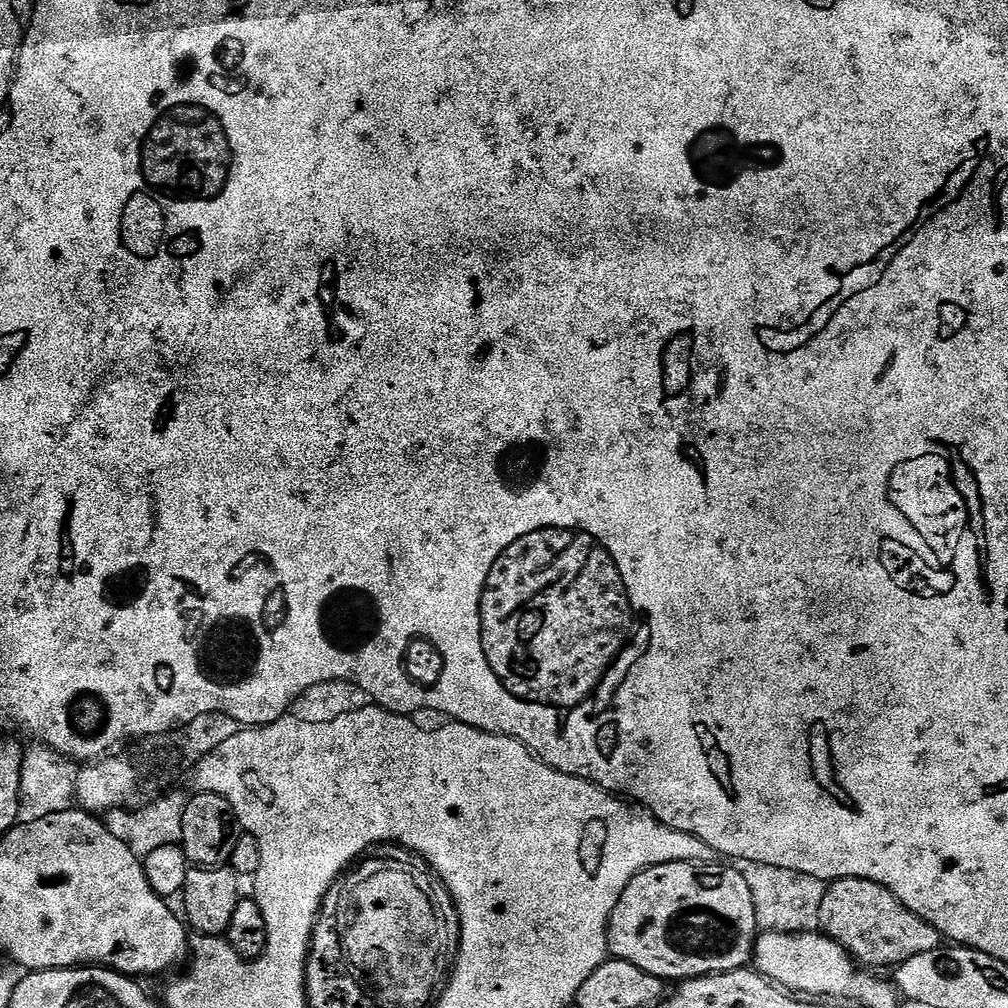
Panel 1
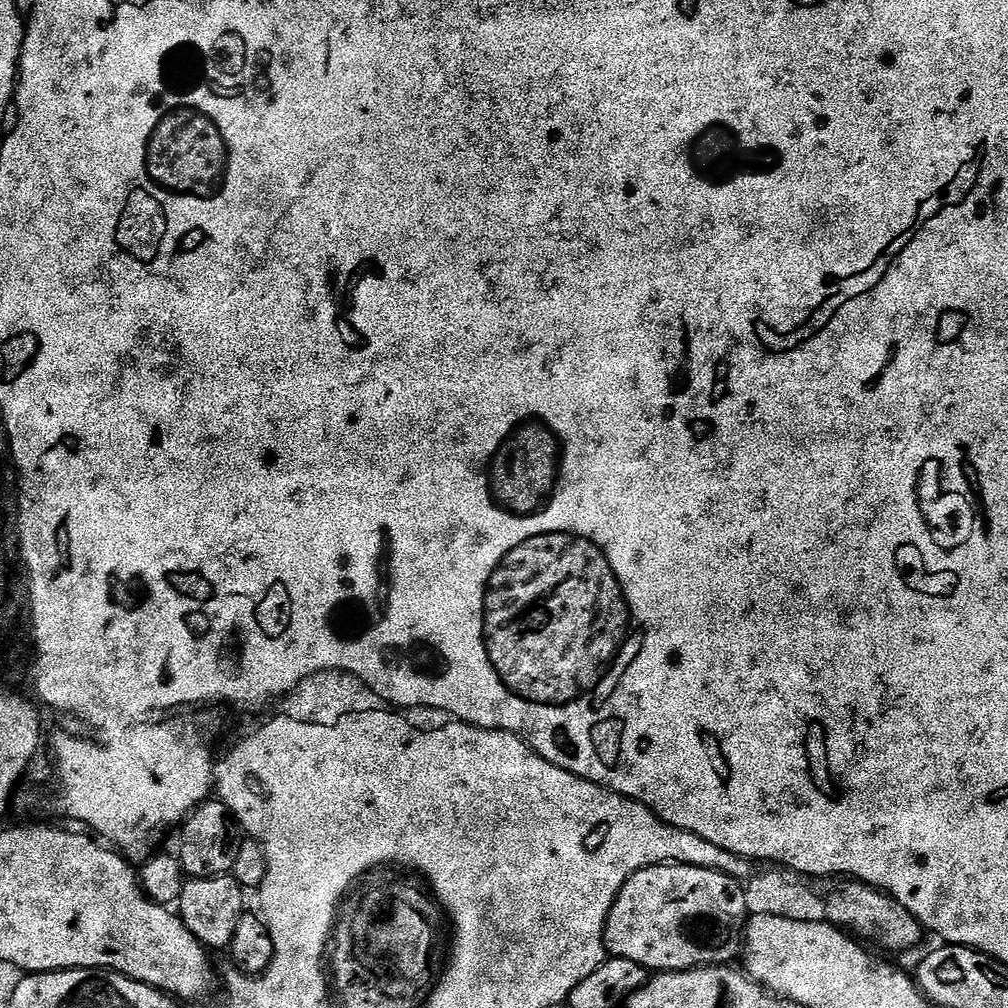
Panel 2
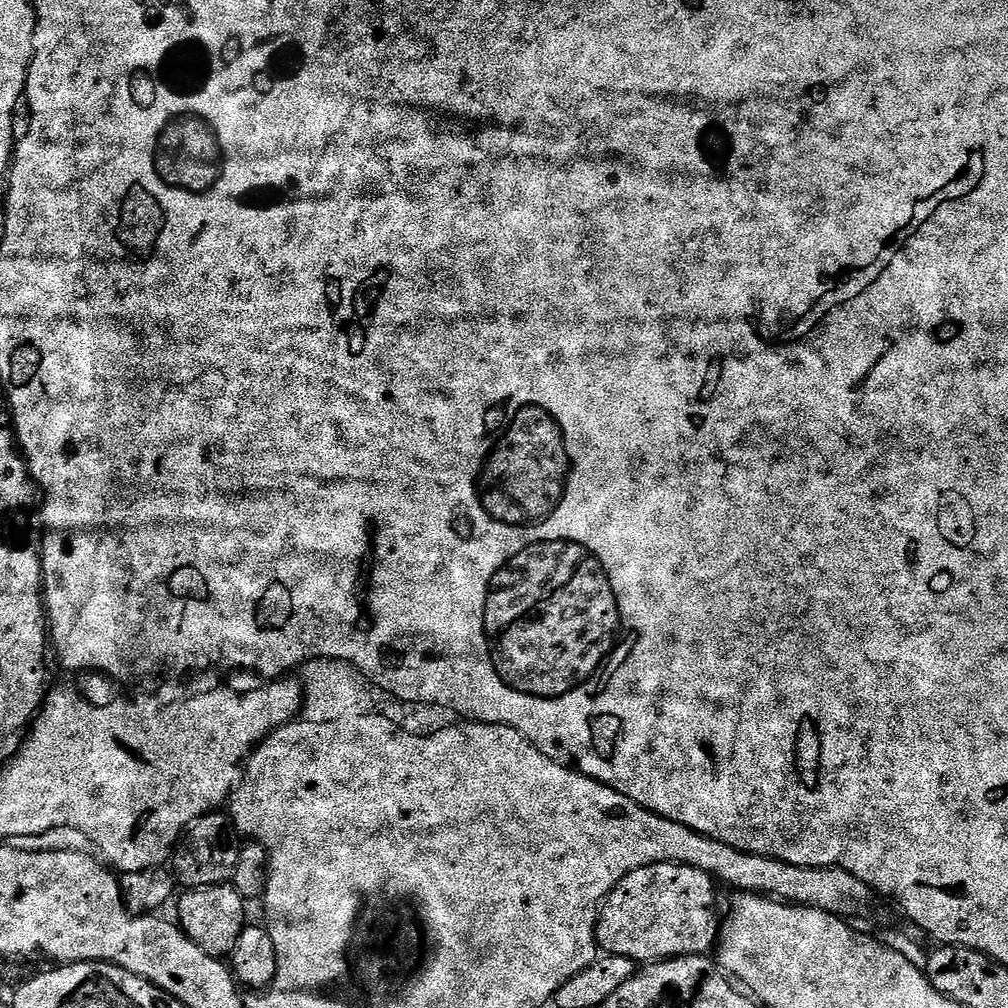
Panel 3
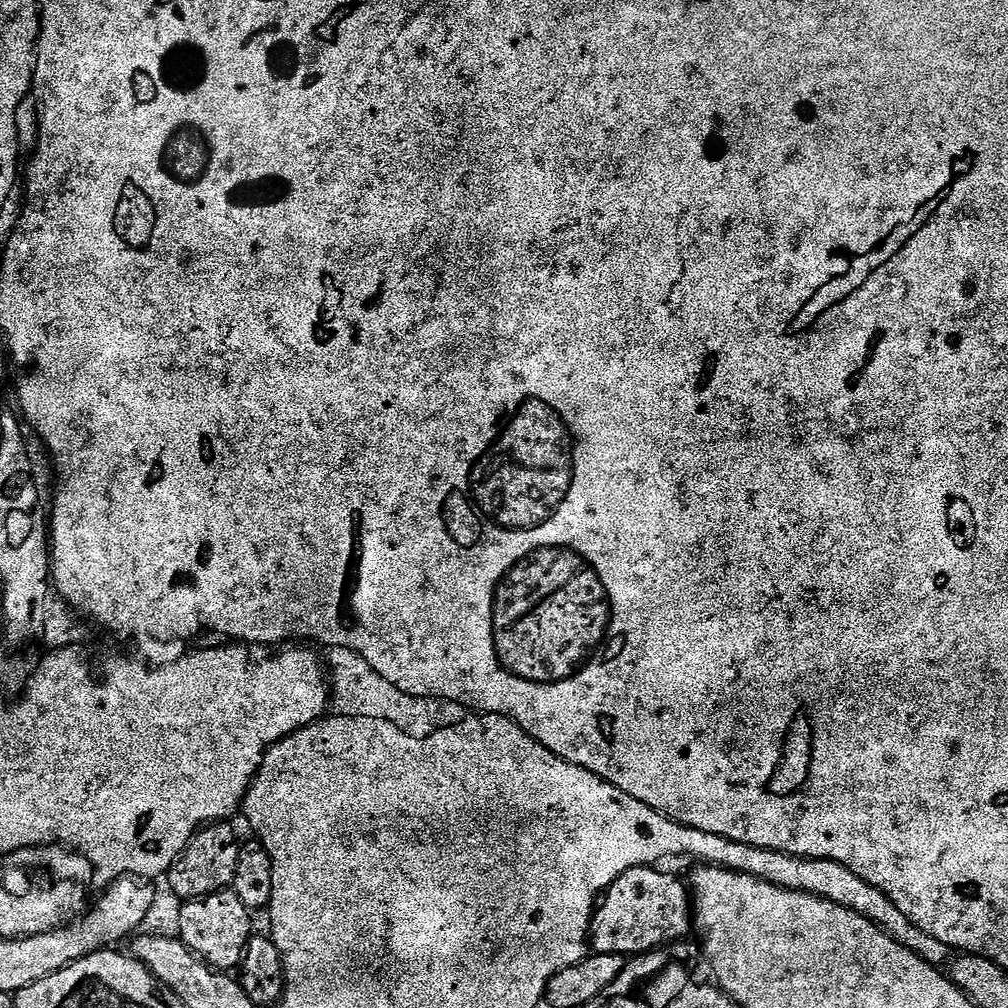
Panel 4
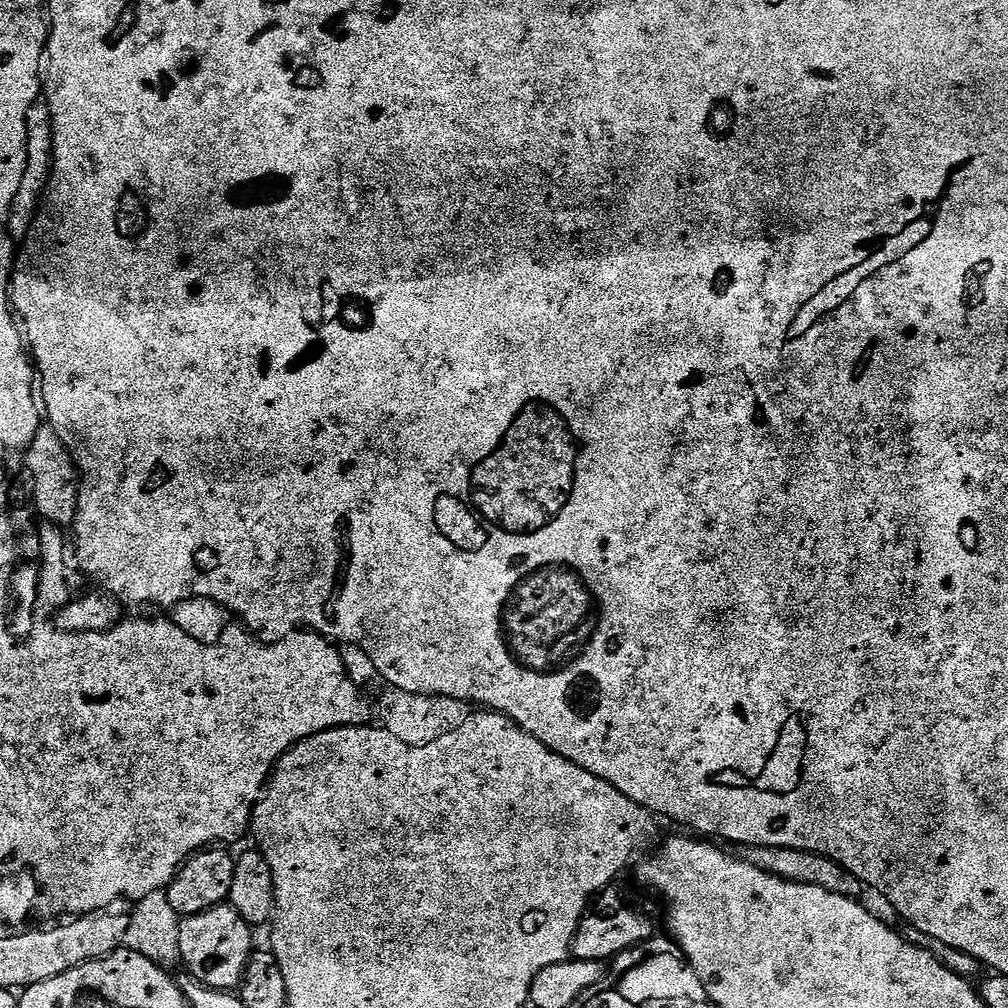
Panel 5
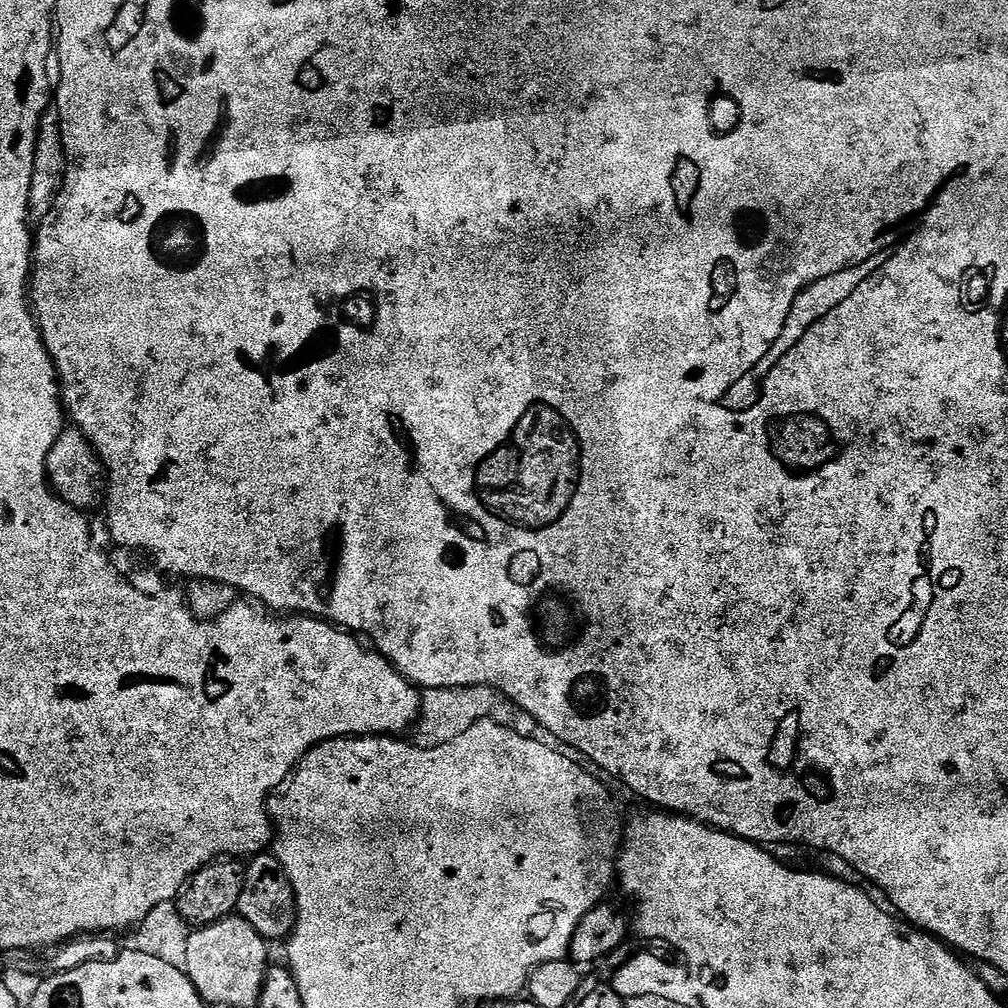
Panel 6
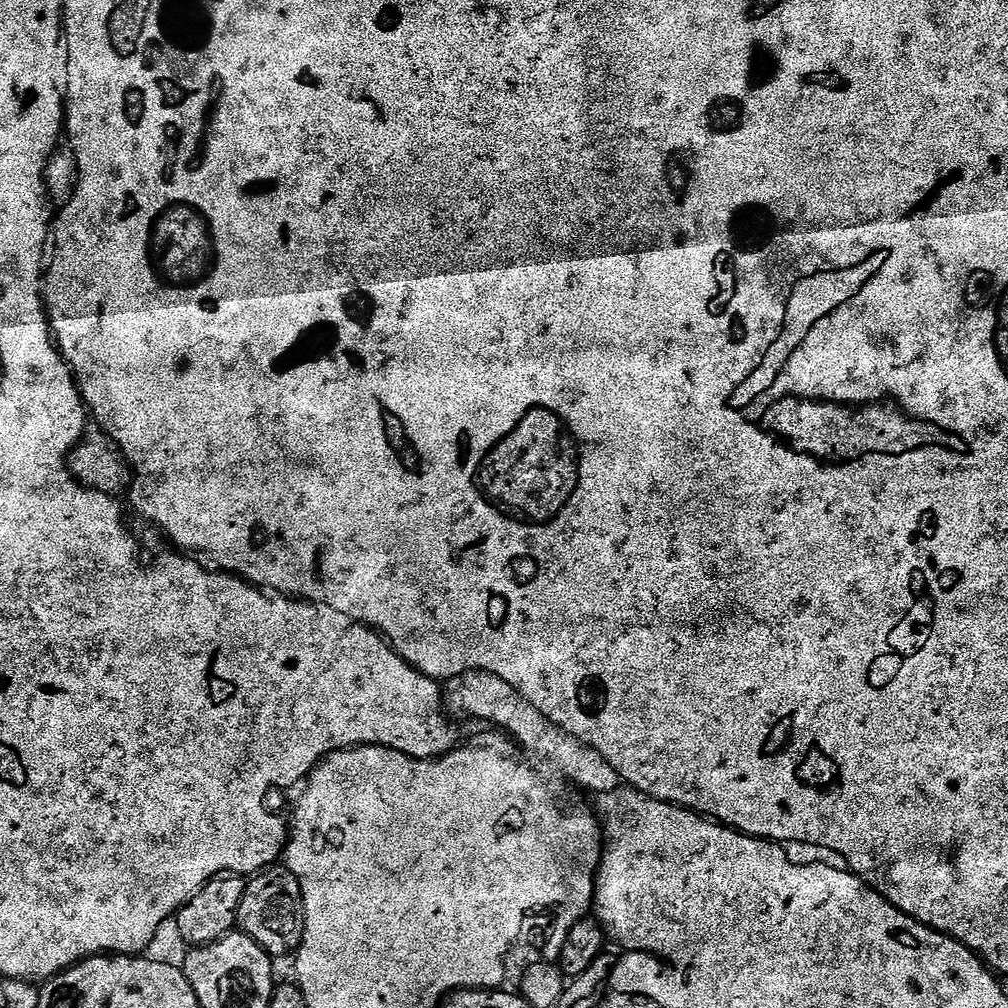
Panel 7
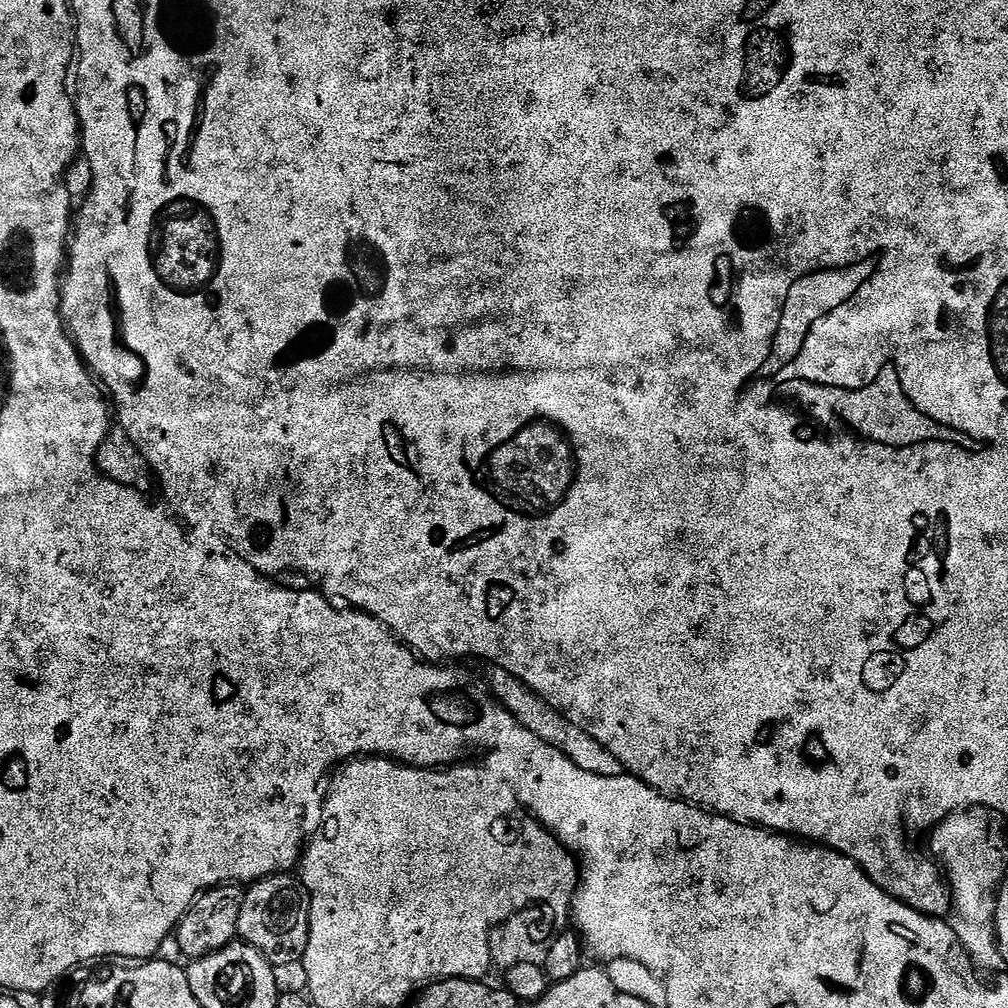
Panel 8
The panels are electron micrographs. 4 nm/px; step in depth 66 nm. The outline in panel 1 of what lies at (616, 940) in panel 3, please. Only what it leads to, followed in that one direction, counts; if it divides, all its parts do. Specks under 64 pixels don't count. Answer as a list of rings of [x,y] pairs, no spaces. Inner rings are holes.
[[[687,860],[653,864],[645,872],[639,872],[626,890],[622,890],[622,898],[618,898],[608,919],[609,953],[615,959],[630,962],[630,966],[638,966],[638,970],[646,970],[646,974],[654,974],[665,982],[719,976],[721,972],[749,967],[758,935],[753,895],[738,869],[720,867]]]

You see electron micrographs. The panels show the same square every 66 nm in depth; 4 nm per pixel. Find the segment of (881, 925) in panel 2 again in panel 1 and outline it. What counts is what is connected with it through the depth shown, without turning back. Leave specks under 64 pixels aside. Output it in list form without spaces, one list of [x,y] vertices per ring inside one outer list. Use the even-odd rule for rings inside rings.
[[[862,878],[833,880],[827,885],[822,901],[819,931],[843,946],[857,965],[869,964],[872,968],[889,968],[889,970],[905,964],[910,958],[918,958],[918,954],[933,952],[942,944],[940,931],[930,926],[930,922],[906,910],[906,906],[902,906],[902,902],[898,902],[898,898],[894,898],[894,894],[886,890],[886,886]]]

